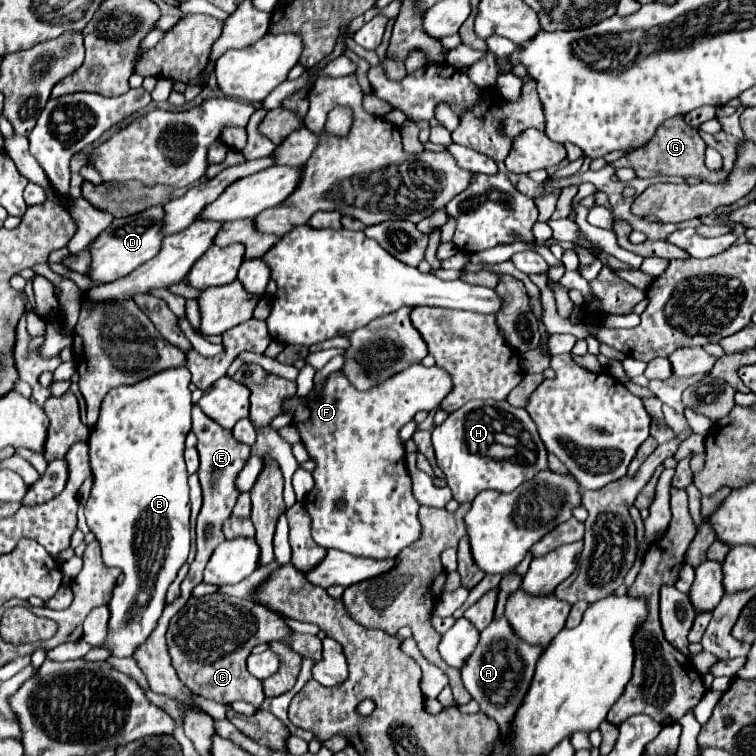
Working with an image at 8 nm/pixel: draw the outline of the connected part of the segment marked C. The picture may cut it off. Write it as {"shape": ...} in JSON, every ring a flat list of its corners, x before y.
{"shape":[[221,592,191,598,173,618,167,630,167,646,173,668,181,682,189,686,195,694,211,698,219,704,231,704,235,700,245,700,253,704,257,710,265,700,263,684,249,676,245,668,245,658,257,644,269,644,271,640,289,638,289,646,297,646,301,656,309,656,319,660,321,656,321,640,317,636,305,636,297,632,289,632,287,624,269,608,225,596]]}

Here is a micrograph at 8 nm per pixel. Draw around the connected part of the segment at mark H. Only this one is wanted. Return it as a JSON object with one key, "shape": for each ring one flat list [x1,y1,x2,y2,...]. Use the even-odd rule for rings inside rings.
{"shape":[[471,400,451,412,443,424,433,428,433,448,437,466,443,470,459,504,473,502,487,488,513,492,521,482,549,468,547,450,537,434,535,422,525,408,515,408,505,400]]}

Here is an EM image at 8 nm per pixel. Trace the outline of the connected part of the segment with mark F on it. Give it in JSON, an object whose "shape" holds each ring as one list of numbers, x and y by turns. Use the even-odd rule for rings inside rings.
{"shape":[[413,364,407,370,397,372,397,376,393,374,393,378,381,382,381,386,373,386,369,392,359,392,349,380,345,380,345,374,337,370,323,380,319,390,313,388,305,398,297,394,293,398,285,398,283,414,293,418,293,426,299,430,309,458,315,462,315,486,305,496,305,508,311,516,313,540,319,546,381,560,395,558,421,536,421,524,417,520,419,504,411,494,411,478,405,466,405,444,399,438,399,430,403,424,411,422,419,410,437,408,451,388,451,376,445,370],[339,500,343,500,341,508,337,506]]}

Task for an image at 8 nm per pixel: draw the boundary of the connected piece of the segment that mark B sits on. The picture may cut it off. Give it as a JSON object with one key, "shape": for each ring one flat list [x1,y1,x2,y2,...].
{"shape":[[171,368,171,370,159,372,159,374,151,376,151,378,145,378,139,384,113,388,105,396,105,400,101,404,99,420,97,420,95,428,91,430,91,436,89,436,89,468,91,468,91,474,93,474,93,488,91,488,91,496,89,496,87,504,85,504,87,526,95,534,97,542,101,544,103,562,121,568,123,570,123,576,125,576,123,584,115,586,115,590,113,590,113,598,109,602,109,612,111,612,109,632,107,632,105,642,101,644,101,648,107,648,111,652,111,656,117,656,117,658,129,658,129,656,133,656,135,650,137,650,137,646,141,646,141,642,145,642,145,638,149,638,149,634,157,628,157,620,161,618,161,612,165,608,165,592,167,592,169,584,177,578,177,572,185,564,187,554,189,554,189,474,187,468,185,468,185,458,183,458,185,436,191,430,191,408,193,408,189,382,191,382,191,374,189,374,187,368]]}

